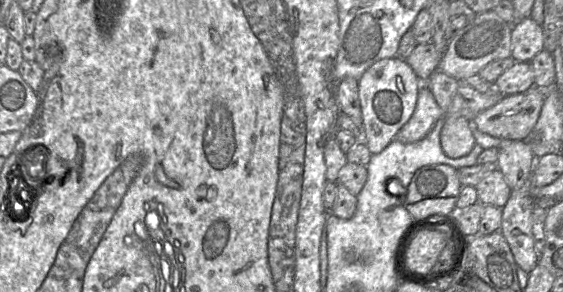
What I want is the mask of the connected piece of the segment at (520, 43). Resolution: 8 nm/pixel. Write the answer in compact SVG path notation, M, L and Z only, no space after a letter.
M526 17L513 24L511 33L511 56L516 61L530 62L533 57L544 50L544 32L542 25L532 17Z

